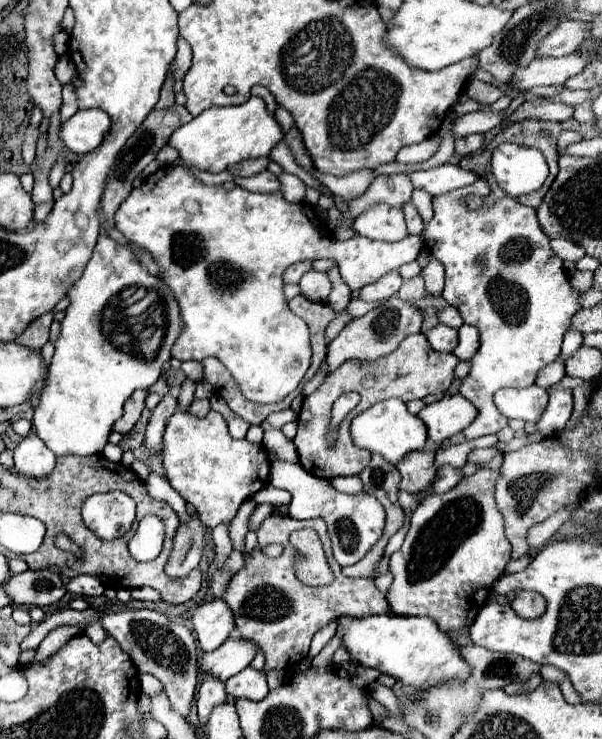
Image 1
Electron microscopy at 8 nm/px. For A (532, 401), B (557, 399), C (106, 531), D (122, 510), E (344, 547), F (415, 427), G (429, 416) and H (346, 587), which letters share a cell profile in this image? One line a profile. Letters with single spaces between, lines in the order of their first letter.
A
B
C D
E
F
G
H

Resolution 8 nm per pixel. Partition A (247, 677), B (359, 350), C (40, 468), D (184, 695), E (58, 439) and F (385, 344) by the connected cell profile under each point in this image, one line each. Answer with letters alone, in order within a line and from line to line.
A
B F
C
D
E

